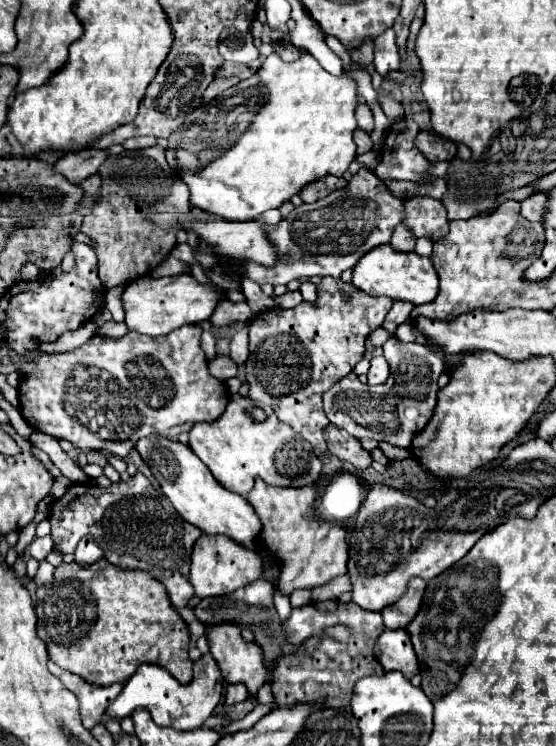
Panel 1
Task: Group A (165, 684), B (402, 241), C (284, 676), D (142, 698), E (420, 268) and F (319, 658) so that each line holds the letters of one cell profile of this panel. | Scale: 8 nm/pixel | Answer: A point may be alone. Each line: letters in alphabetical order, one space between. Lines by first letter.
A D
B
C F
E

